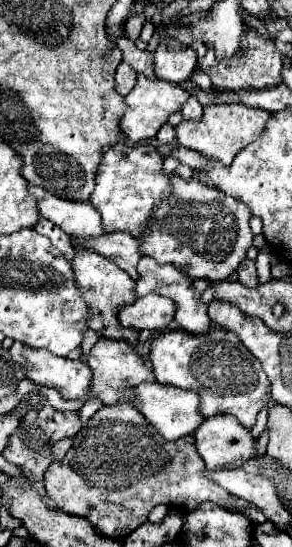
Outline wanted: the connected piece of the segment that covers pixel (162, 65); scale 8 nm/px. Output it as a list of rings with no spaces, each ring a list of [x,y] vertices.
[[[165,39],[155,49],[155,75],[159,79],[181,83],[189,79],[197,65],[197,53],[191,47],[179,47],[175,39]]]

